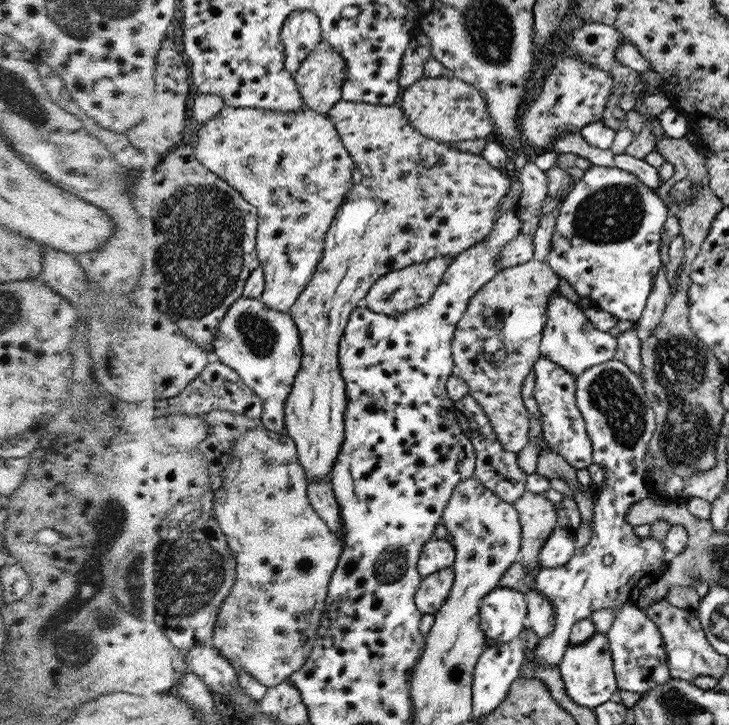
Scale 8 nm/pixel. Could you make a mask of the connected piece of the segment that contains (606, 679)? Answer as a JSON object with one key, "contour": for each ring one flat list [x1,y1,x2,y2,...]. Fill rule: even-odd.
{"contour":[[595,632,586,642,569,645,557,667,566,683,568,695,580,706,592,709,599,707,601,704,613,700,616,690,619,690,610,641,603,633]]}

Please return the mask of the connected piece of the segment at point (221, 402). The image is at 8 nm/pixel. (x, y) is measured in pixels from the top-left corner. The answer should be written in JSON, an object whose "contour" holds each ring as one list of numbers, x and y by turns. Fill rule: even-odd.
{"contour":[[213,359,211,365,204,371,204,374,190,384,180,396,172,400,160,400,154,402,158,416,168,416,168,414,206,414,212,410,226,410,247,414,252,418,263,418,265,411,264,399,251,386,244,382,243,376,236,372,231,365,224,364,218,359]]}

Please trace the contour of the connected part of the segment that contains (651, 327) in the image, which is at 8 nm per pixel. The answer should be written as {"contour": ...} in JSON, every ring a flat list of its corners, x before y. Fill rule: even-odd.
{"contour":[[665,266,655,274,654,290,647,300,647,308,644,308,643,316,638,320,640,325,638,331,641,332,641,335,647,337,655,331,663,316,670,292,672,292,671,284,668,282,667,267]]}

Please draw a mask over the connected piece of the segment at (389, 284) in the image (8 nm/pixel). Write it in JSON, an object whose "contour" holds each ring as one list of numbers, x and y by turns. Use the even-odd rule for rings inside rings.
{"contour":[[436,257,427,260,424,263,411,265,400,271,392,271,390,274,383,276,375,287,367,295,364,305,374,312,388,316,400,315,414,308,419,308,427,302,430,302,432,295,443,280,448,267,453,263,454,257]]}

